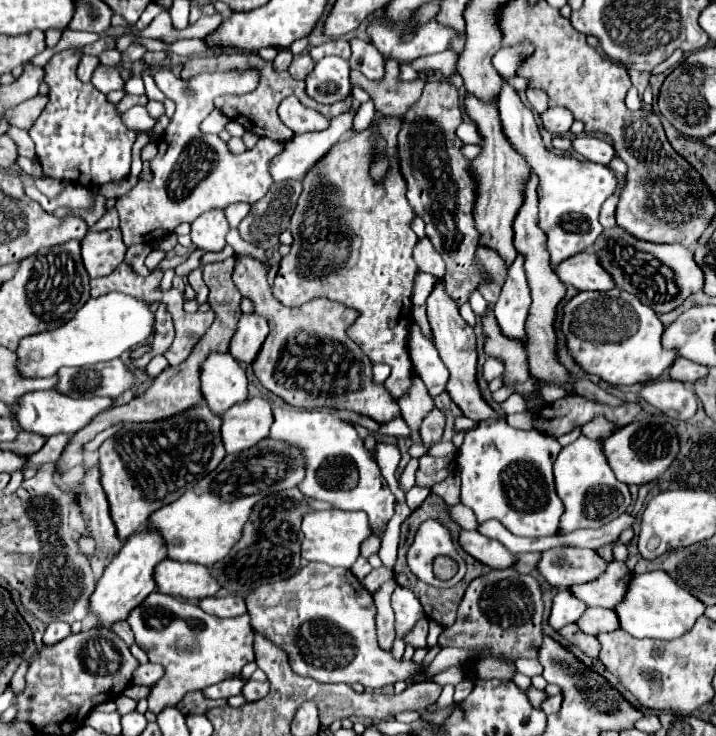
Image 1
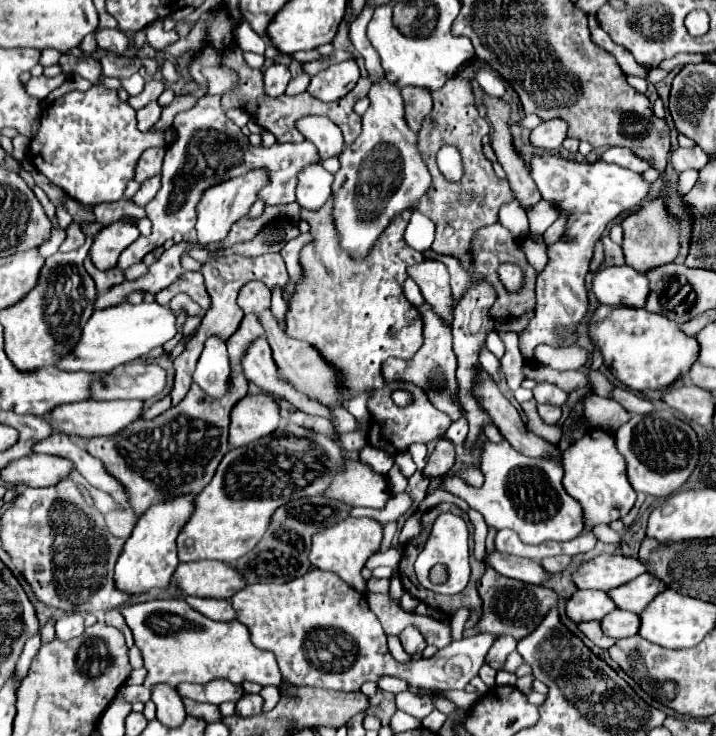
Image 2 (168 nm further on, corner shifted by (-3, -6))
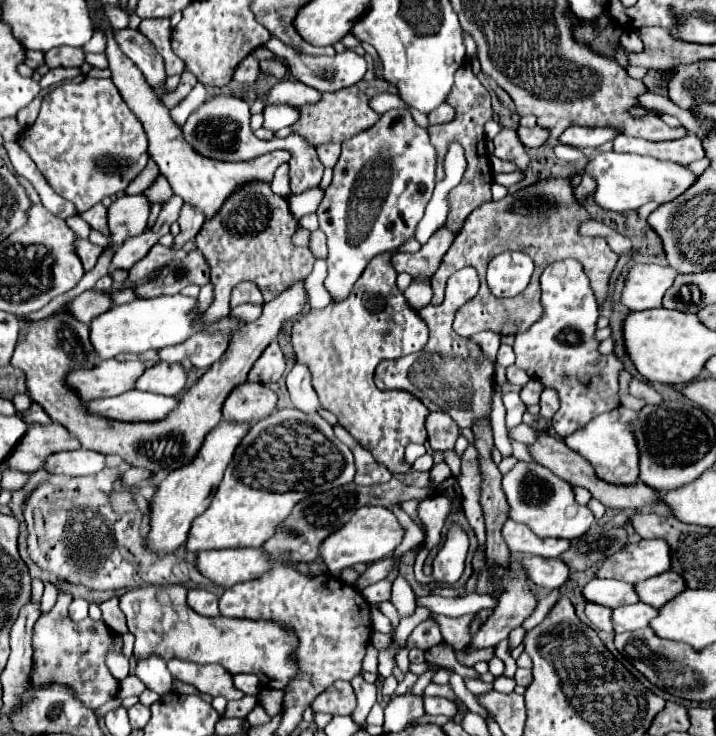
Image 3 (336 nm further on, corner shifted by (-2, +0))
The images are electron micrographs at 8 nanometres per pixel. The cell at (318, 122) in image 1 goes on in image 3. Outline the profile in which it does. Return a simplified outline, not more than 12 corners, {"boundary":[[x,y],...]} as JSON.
{"boundary":[[340,144],[316,146],[320,162],[334,168],[340,156]]}

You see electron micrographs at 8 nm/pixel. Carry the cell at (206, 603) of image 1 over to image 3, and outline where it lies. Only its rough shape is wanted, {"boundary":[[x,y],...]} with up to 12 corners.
{"boundary":[[192,588],[188,606],[202,616],[218,616],[218,596]]}

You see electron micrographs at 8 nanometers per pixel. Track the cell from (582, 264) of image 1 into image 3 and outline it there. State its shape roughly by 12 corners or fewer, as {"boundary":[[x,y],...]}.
{"boundary":[[636,264],[624,284],[630,310],[660,308],[678,272]]}

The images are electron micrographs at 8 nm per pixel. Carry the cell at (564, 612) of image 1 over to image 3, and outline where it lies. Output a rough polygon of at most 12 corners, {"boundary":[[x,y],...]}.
{"boundary":[[594,578],[584,596],[608,608],[638,602],[634,584]]}

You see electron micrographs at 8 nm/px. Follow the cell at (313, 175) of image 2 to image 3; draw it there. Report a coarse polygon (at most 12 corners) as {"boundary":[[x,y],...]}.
{"boundary":[[318,188],[288,196],[292,214],[300,220],[316,212],[324,192]]}

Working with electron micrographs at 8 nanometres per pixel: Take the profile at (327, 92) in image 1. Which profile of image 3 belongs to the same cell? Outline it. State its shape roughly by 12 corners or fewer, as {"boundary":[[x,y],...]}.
{"boundary":[[266,42],[292,76],[320,92],[360,82],[368,70],[352,50],[310,56]]}

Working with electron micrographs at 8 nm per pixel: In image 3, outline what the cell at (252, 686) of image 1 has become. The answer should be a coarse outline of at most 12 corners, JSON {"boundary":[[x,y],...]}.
{"boundary":[[256,696],[228,702],[224,718],[246,718]]}

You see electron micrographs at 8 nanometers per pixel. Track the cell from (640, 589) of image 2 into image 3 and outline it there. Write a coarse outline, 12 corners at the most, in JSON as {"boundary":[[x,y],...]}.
{"boundary":[[672,570],[636,584],[640,600],[662,608],[686,590]]}

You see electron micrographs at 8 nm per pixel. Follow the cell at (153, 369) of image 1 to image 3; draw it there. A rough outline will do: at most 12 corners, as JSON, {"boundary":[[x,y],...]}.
{"boundary":[[202,286],[198,308],[208,308],[214,300],[214,286]]}

